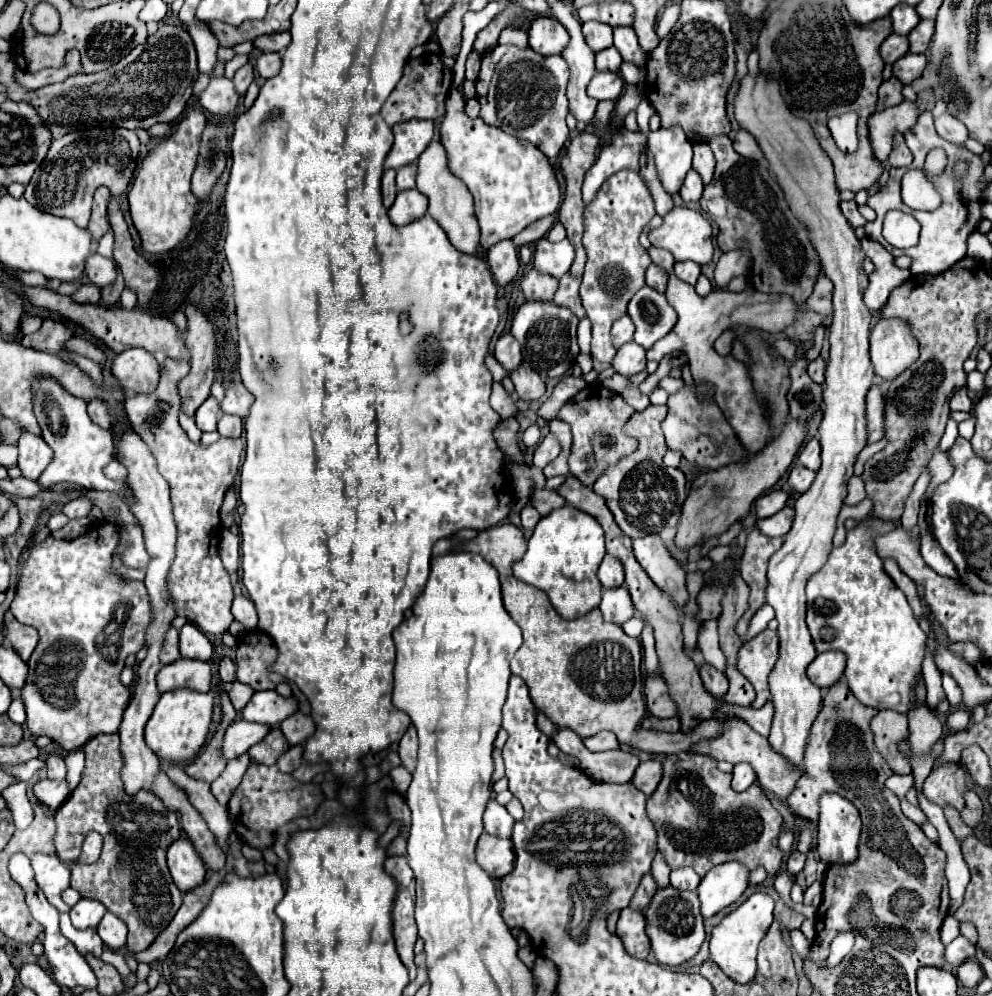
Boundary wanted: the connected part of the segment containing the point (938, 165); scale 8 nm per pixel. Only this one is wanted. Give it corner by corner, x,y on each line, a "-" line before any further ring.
942,149
930,151
930,155
926,157
926,173
928,173
928,175
938,175
938,173
944,171
944,167
946,167
944,151
942,151

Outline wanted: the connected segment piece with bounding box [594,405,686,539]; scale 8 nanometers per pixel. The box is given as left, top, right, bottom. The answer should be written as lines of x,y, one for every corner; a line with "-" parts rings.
650,405
640,413
634,413
624,427
628,437
638,441
634,453
624,455
618,463
608,465
594,483
594,491
606,499
608,509
612,511
618,527
630,537
646,537
660,533
666,525
676,525
680,517
682,503
686,499
686,479
680,469
666,467
662,457
666,455
666,439
662,433
662,421
666,419
666,407

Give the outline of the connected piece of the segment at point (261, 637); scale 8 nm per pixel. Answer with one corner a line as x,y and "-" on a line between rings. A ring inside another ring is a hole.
246,629
238,635
236,653
236,679
250,685
254,691
276,689
278,683
286,681
276,673
268,673
266,667
276,659
276,645
268,633
256,629

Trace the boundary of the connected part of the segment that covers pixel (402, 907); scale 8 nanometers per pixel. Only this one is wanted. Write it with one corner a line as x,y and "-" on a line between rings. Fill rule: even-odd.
400,889
396,895
396,903
392,909
392,921
394,921
394,939
396,949
410,971
410,979
416,977
416,965
414,965
414,943
418,939
416,921
414,921
414,899
408,889

